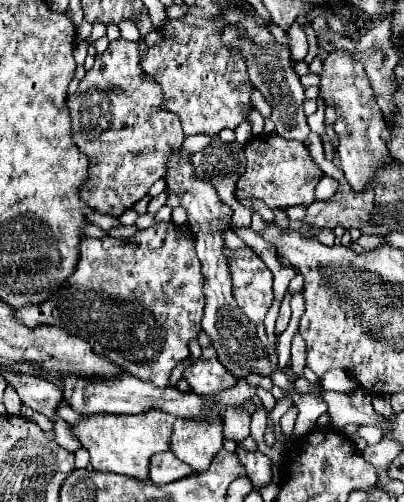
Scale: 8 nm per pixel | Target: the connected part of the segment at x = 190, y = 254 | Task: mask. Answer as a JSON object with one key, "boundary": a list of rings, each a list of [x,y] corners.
{"boundary":[[[154,223],[138,231],[126,241],[118,239],[92,239],[80,245],[80,263],[66,279],[62,289],[40,305],[26,305],[16,309],[18,321],[28,327],[50,323],[66,329],[68,333],[86,339],[94,353],[104,355],[108,361],[122,367],[126,373],[150,381],[156,387],[168,387],[170,373],[178,361],[190,357],[188,343],[202,331],[200,321],[204,313],[204,275],[198,255],[194,253],[192,229],[178,229],[174,223]]]}

